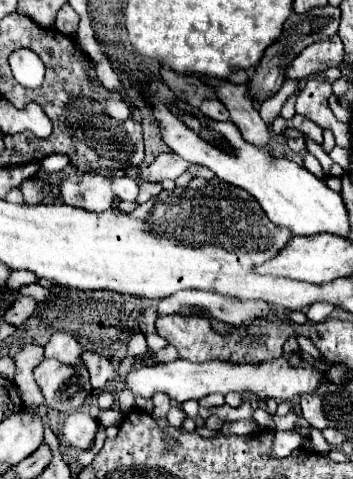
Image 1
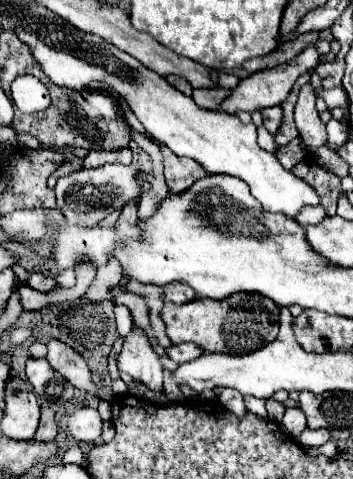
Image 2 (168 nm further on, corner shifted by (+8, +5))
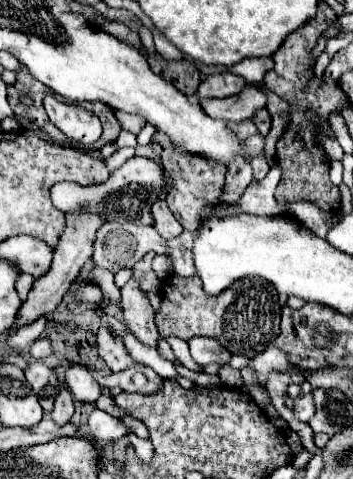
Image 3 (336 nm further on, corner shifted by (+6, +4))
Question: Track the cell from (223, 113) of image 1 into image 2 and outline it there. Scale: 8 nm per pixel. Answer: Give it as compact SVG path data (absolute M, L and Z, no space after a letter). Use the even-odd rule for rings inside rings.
M218 87L218 89L194 89L192 99L196 101L198 107L216 111L216 109L220 109L220 103L224 101L226 93L230 93L230 91L222 89L222 87Z

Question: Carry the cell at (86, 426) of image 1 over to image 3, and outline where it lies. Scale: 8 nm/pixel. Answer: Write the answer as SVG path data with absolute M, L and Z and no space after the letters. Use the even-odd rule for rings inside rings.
M96 408L88 416L88 432L90 432L90 438L94 438L94 440L112 442L112 440L118 440L118 438L130 434L132 430L128 426L124 426L124 422L120 418L114 418Z

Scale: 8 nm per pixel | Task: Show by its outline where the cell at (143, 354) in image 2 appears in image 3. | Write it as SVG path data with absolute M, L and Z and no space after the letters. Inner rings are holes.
M132 278L122 288L122 308L124 308L124 322L126 328L144 344L156 346L158 344L158 330L154 324L154 308L150 306L146 292L140 290L138 282Z

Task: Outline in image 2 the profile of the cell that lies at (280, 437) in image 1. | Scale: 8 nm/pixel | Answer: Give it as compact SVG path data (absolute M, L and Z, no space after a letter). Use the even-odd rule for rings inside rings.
M292 407L292 409L286 409L284 413L284 419L282 419L282 427L298 439L298 435L306 429L306 419L304 419L304 413L298 409L298 407Z

